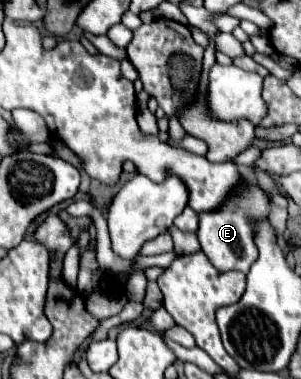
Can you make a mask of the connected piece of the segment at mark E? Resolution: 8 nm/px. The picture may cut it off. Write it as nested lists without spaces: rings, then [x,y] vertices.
[[[241,183],[215,211],[199,213],[197,239],[201,243],[201,251],[219,271],[235,269],[247,273],[259,255],[259,249],[255,245],[255,225],[251,223],[257,223],[259,219],[267,219],[269,213],[271,213],[271,195],[265,193],[259,185]]]

